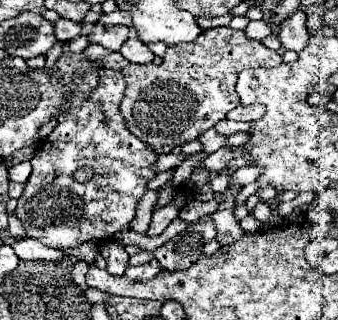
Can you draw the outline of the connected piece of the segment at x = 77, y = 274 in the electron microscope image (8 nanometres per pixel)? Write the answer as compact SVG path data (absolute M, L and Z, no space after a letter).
M77 262L71 273L74 283L83 289L82 291L85 291L88 288L86 284L86 274L89 269L90 265L86 262Z

